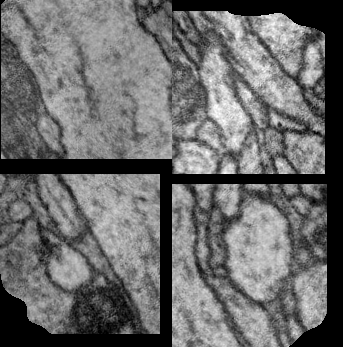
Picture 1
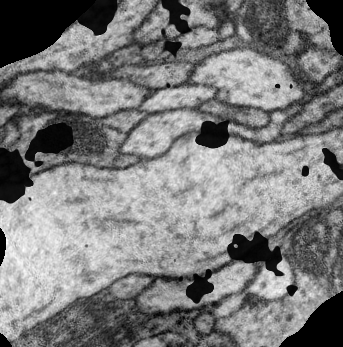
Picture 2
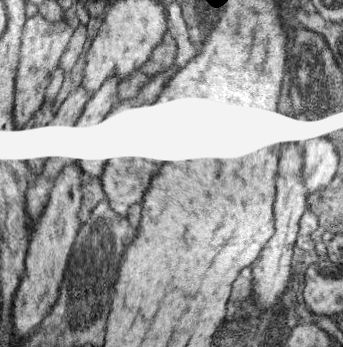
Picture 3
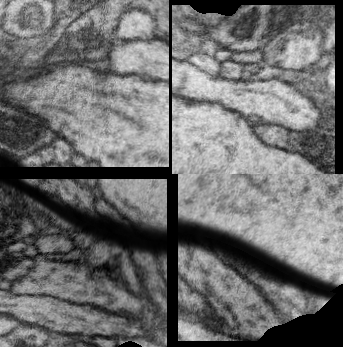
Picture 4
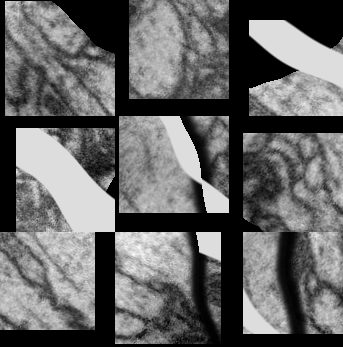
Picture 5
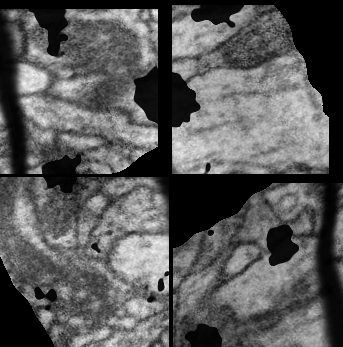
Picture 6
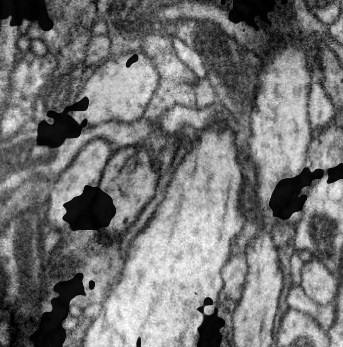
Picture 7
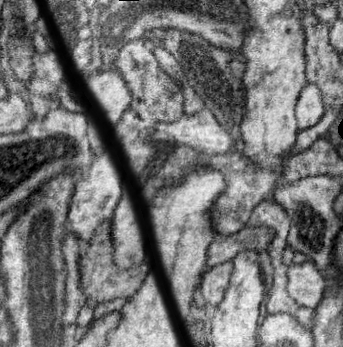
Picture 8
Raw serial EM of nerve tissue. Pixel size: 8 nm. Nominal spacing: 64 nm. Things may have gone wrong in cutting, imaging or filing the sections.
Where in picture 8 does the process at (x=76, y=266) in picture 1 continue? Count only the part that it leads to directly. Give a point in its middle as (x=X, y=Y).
(x=310, y=110)

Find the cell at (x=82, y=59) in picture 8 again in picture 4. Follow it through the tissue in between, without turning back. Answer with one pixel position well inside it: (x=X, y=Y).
(x=49, y=244)

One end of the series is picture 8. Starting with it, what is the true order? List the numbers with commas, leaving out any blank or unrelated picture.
8, 7, 6, 5, 4, 3, 2, 1

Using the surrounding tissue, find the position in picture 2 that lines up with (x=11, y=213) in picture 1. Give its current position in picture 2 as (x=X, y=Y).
(x=208, y=336)

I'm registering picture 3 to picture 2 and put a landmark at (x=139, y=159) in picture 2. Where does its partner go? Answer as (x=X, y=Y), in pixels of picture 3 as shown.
(x=140, y=202)

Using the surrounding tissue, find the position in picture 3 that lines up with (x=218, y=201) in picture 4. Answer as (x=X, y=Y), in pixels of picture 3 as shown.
(x=177, y=247)

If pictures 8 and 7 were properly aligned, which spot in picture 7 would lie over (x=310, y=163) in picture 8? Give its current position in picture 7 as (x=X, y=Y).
(x=321, y=158)

